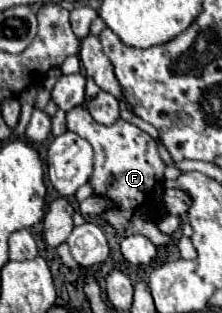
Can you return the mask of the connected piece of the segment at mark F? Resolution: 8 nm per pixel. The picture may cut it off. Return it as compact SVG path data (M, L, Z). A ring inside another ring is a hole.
M75 107L67 111L67 129L87 139L95 151L95 167L89 183L93 185L95 193L107 195L115 201L115 207L105 211L103 219L107 219L115 227L117 235L127 237L133 233L141 233L149 237L155 245L169 245L171 237L163 235L157 229L157 219L165 215L161 205L165 163L159 157L157 143L153 141L153 137L123 119L117 119L109 127L99 125L97 121L93 121L85 107ZM149 215L153 217L153 221L147 221Z

